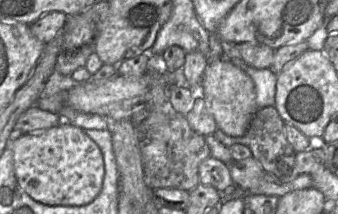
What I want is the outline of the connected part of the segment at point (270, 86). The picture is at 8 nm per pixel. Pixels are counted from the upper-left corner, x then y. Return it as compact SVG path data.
M232 57L229 61L252 78L256 90L257 109L275 105L278 74L274 73L270 68L256 69L237 57Z

